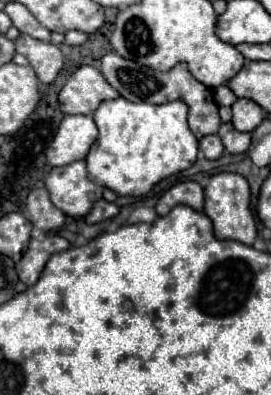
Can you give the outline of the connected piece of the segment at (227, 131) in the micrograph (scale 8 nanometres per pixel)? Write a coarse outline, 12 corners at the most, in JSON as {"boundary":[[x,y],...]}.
{"boundary":[[222,123],[220,135],[226,151],[246,153],[250,133],[236,131],[232,123]]}

